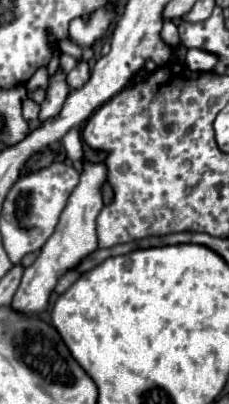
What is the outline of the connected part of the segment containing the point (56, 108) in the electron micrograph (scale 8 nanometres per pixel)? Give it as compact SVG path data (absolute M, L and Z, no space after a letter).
M62 67L56 69L54 75L50 75L48 79L48 87L46 87L46 101L42 103L42 111L40 111L40 121L44 119L50 119L54 115L60 113L62 105L64 105L64 99L68 95L70 87L66 83L66 73Z

